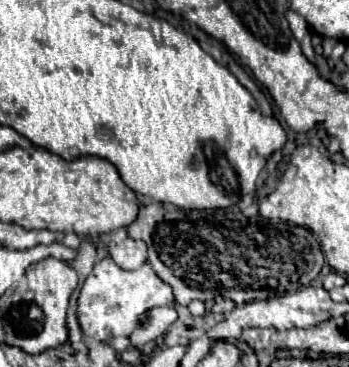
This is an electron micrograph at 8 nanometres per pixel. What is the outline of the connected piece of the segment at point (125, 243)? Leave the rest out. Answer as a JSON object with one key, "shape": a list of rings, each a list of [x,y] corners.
{"shape":[[[123,238],[117,242],[109,242],[107,250],[111,260],[123,270],[137,270],[147,262],[147,246],[139,240]]]}

